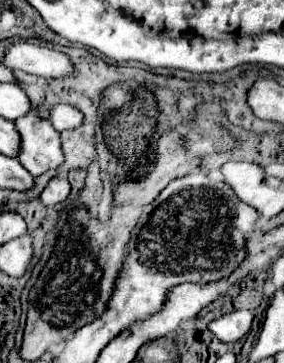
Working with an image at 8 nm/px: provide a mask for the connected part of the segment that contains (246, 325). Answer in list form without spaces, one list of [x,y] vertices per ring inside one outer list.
[[[238,309],[214,319],[208,329],[224,343],[234,343],[242,339],[252,325],[252,313],[246,309]]]

